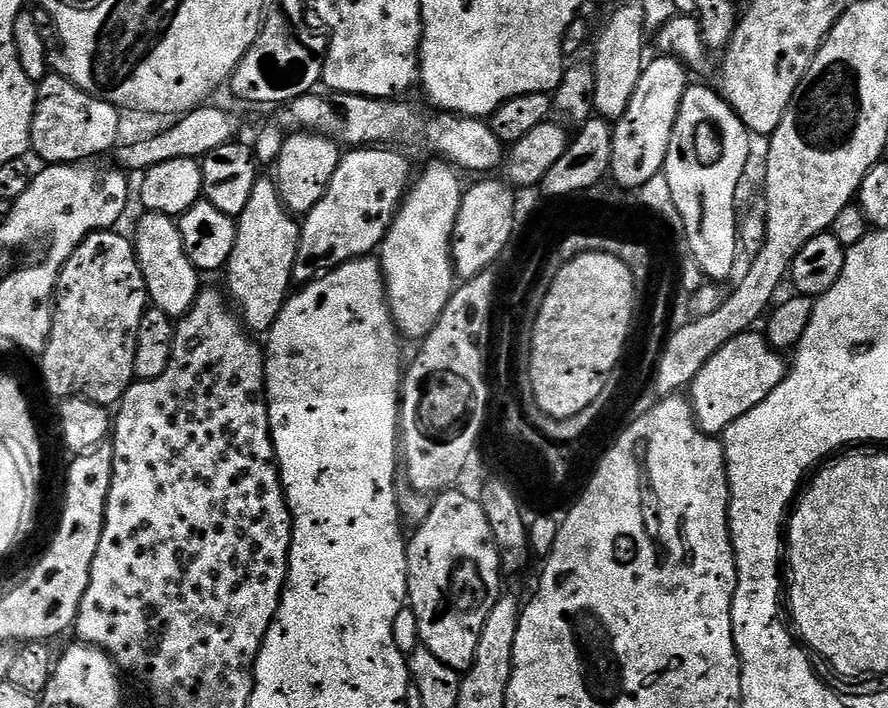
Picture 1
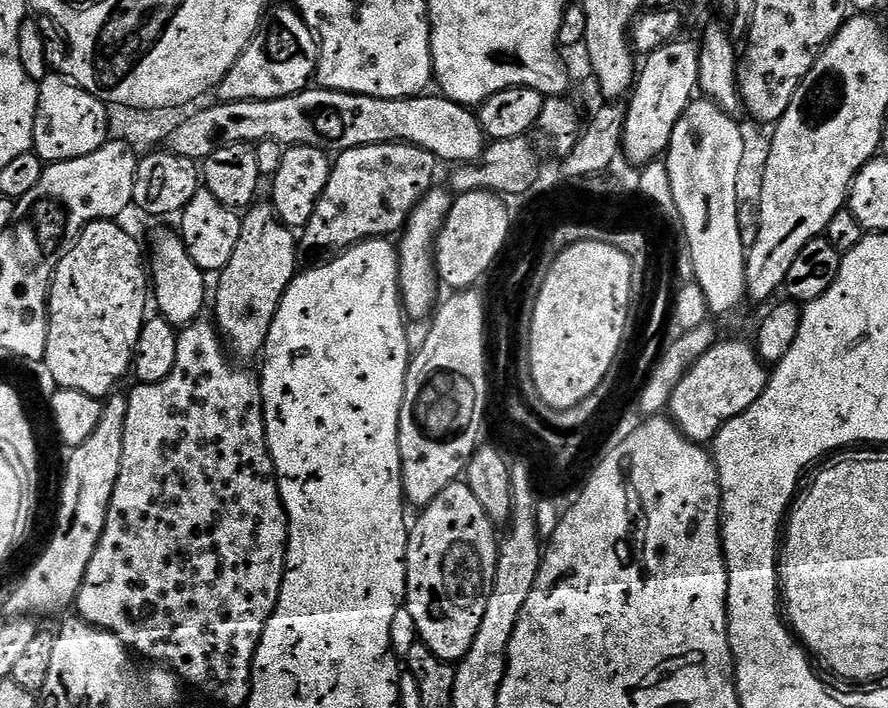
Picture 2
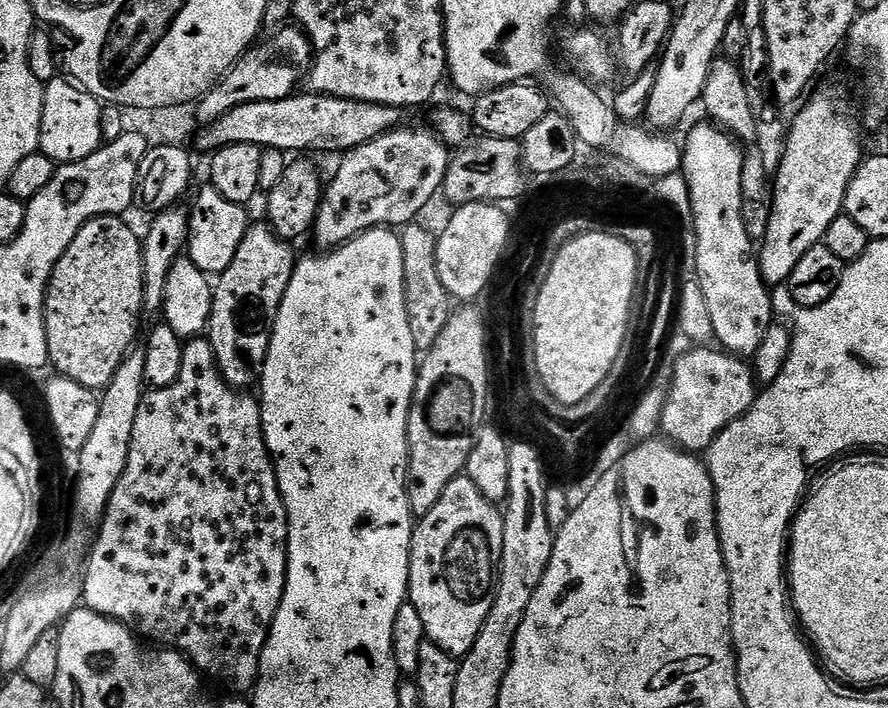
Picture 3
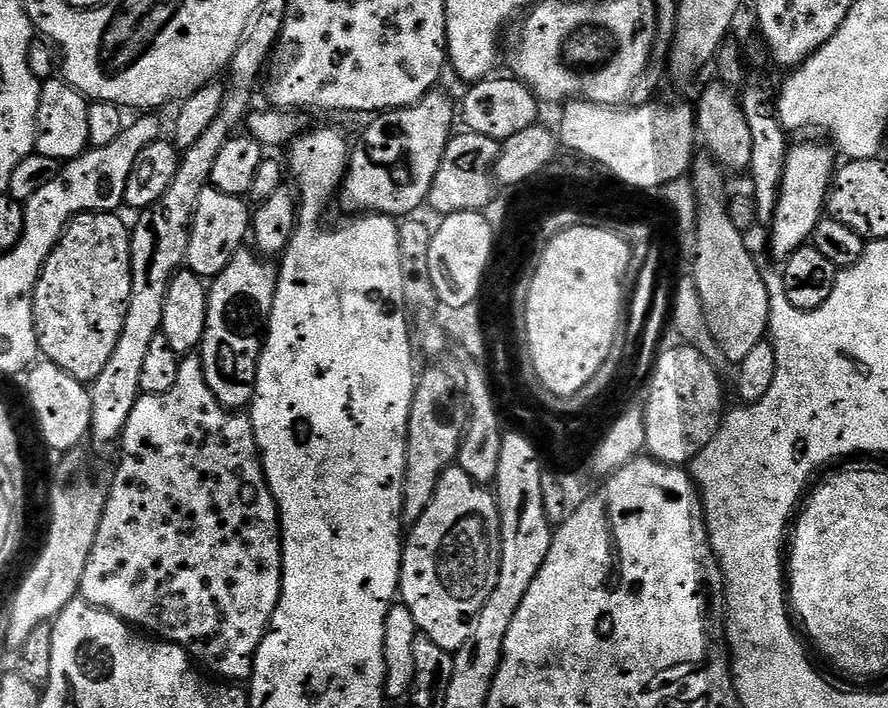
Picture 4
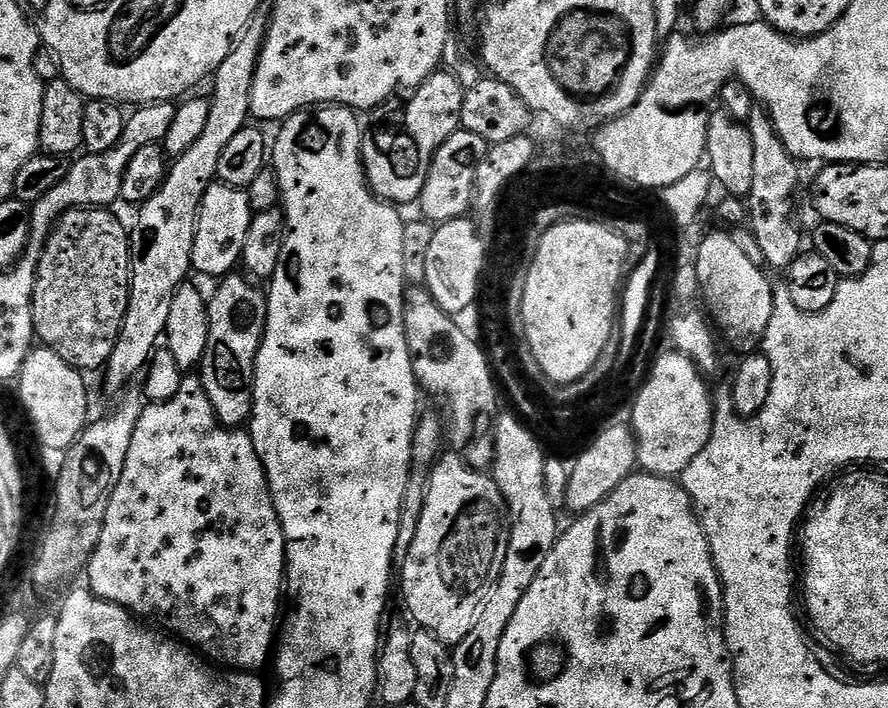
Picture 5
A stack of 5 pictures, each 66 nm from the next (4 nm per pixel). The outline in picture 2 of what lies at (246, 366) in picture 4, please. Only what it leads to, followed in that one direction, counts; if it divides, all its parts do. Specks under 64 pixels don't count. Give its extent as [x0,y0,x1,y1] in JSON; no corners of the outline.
[214,202,298,361]

